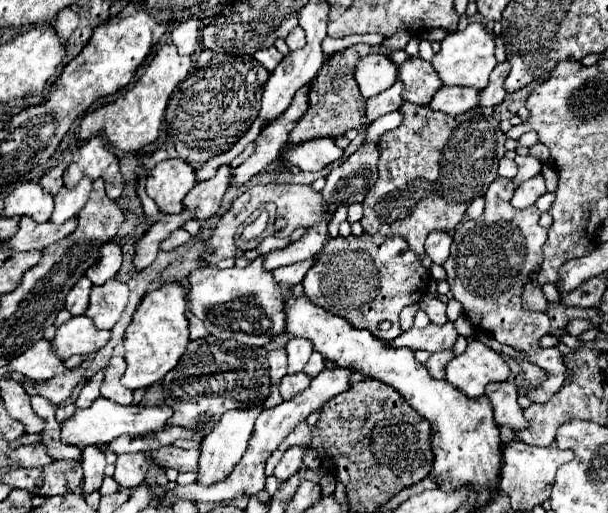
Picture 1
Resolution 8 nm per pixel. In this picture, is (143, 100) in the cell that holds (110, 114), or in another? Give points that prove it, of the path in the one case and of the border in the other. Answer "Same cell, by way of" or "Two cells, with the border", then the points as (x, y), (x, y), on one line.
Same cell, by way of (142, 115)

